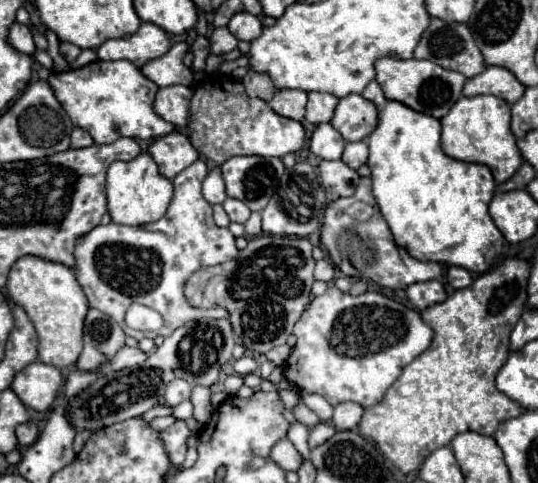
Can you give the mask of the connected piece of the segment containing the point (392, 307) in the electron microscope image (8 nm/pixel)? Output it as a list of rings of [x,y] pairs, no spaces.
[[[329,285],[323,295],[309,303],[309,309],[295,323],[293,335],[297,341],[287,365],[283,365],[283,375],[299,395],[299,403],[293,407],[299,423],[303,423],[301,397],[307,393],[325,397],[333,407],[343,401],[355,401],[361,407],[379,403],[403,367],[421,355],[433,339],[433,331],[421,319],[419,311],[375,291],[353,297],[335,285]]]

